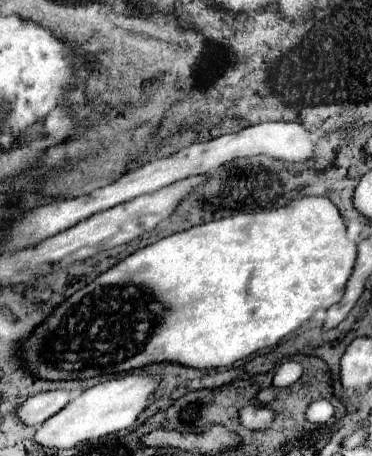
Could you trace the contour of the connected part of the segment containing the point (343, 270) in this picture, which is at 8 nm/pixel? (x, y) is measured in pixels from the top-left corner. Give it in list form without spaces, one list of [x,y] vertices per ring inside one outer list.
[[[304,196],[284,208],[194,226],[130,254],[72,294],[24,342],[22,356],[26,366],[44,380],[82,380],[154,362],[178,362],[200,370],[232,366],[236,360],[278,344],[316,310],[328,310],[340,302],[356,254],[356,242],[346,238],[344,218],[326,196]]]

